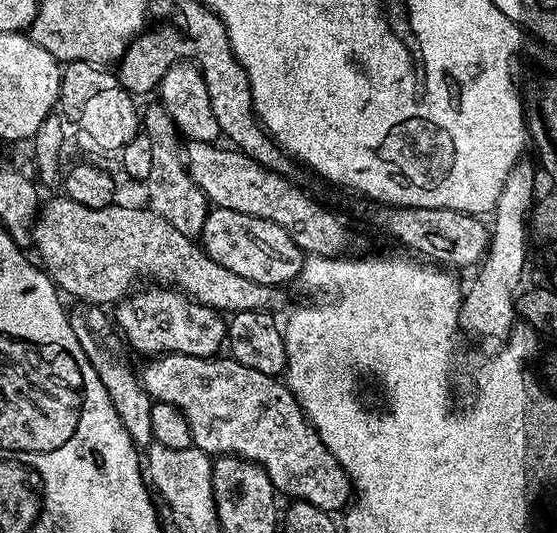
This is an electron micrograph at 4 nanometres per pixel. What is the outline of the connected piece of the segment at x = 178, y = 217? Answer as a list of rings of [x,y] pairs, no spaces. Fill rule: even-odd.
[[[153,103],[143,109],[143,132],[151,139],[152,164],[151,173],[147,180],[149,187],[148,208],[155,212],[175,231],[183,231],[183,235],[197,239],[200,238],[201,228],[210,211],[210,204],[205,200],[203,191],[191,179],[191,175],[185,170],[182,154],[178,152],[177,141],[179,132],[177,124],[167,115],[167,111],[160,103]],[[177,149],[177,153],[176,153]]]

